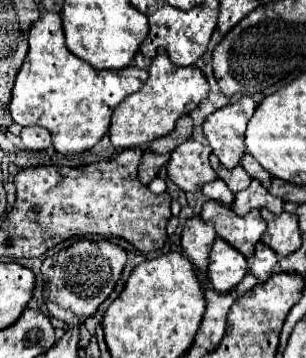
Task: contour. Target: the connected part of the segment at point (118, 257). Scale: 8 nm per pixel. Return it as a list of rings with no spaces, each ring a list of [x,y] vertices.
[[[74,241],[70,247],[46,257],[42,263],[44,277],[44,301],[52,317],[68,323],[82,325],[114,291],[128,257],[126,251],[108,241]]]

